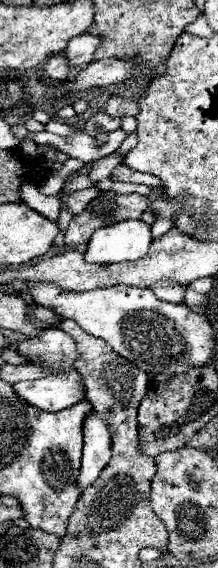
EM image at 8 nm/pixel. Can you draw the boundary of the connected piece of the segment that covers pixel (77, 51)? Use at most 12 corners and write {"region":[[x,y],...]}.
{"region":[[82,34],[66,44],[70,64],[90,64],[100,38]]}

